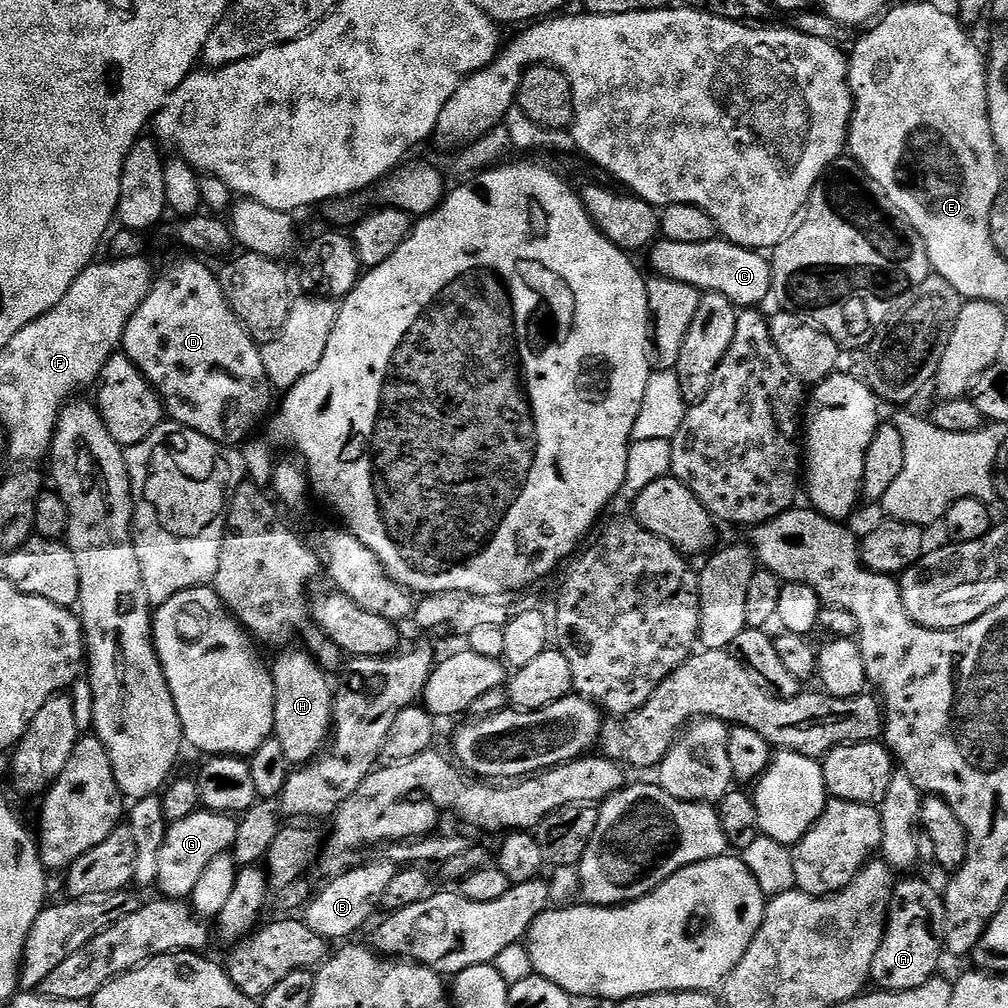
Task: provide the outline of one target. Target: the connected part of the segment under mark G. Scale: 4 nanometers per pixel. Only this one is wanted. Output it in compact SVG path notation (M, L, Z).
M198 810L181 820L171 821L166 830L162 850L158 854L158 874L155 887L161 888L169 900L187 901L194 885L202 879L206 866L214 858L225 855L231 849L234 838L238 838L239 819L227 812Z

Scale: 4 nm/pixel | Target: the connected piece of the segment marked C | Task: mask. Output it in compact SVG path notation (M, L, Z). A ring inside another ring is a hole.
M717 238L715 240L711 240L710 242L702 242L702 243L684 243L684 242L670 242L666 239L659 239L658 244L655 244L649 249L648 254L650 254L650 264L654 268L652 269L657 275L668 277L671 280L684 282L686 285L694 286L695 288L699 289L701 292L716 292L721 293L724 297L730 298L732 303L737 306L738 308L752 308L758 306L765 297L768 298L769 294L771 293L771 286L772 286L772 270L771 270L771 263L763 256L759 251L749 249L749 248L742 248L738 247L737 244L732 244L728 240L723 238Z

